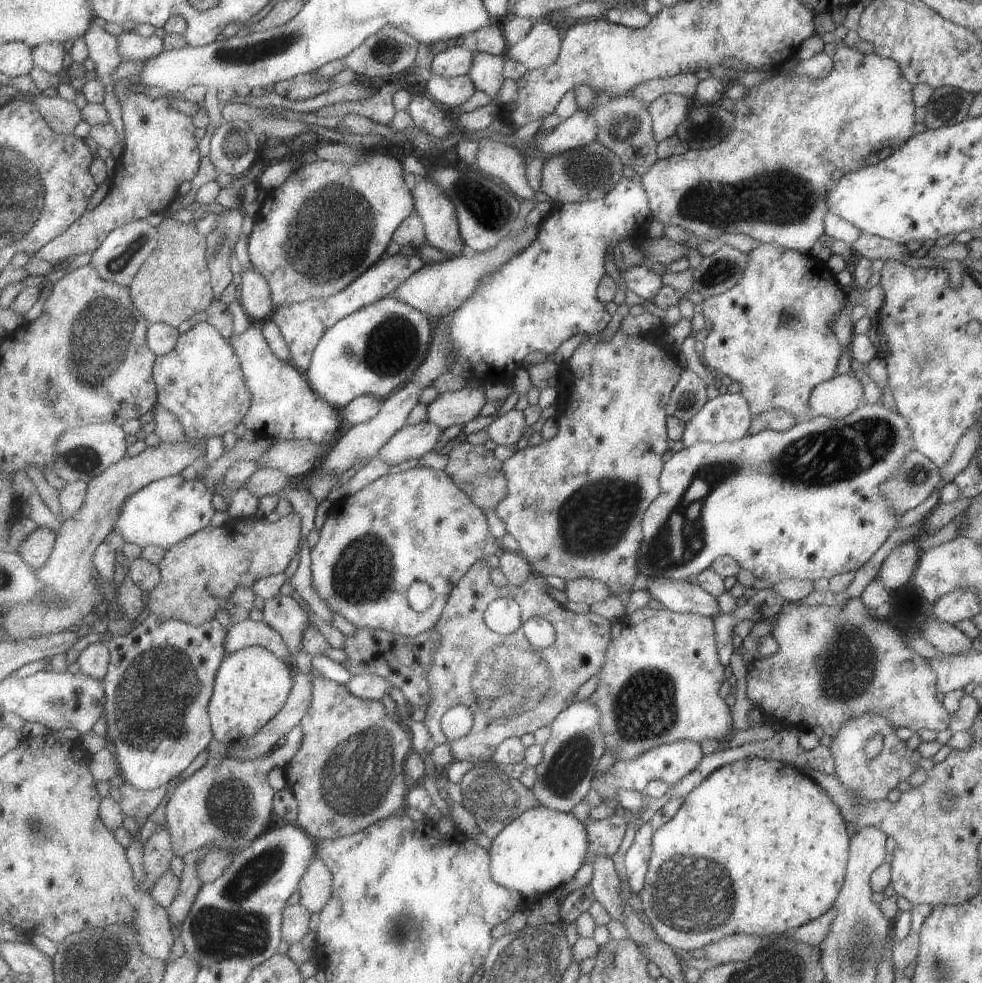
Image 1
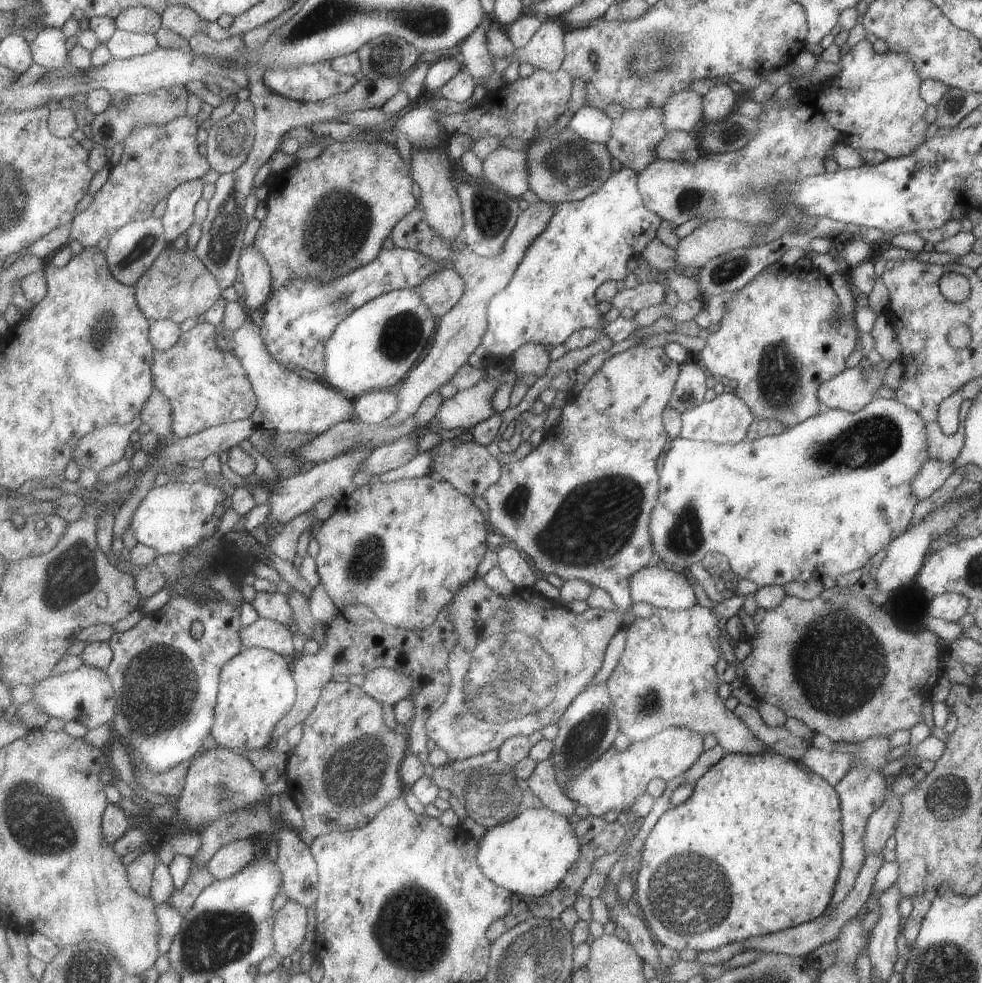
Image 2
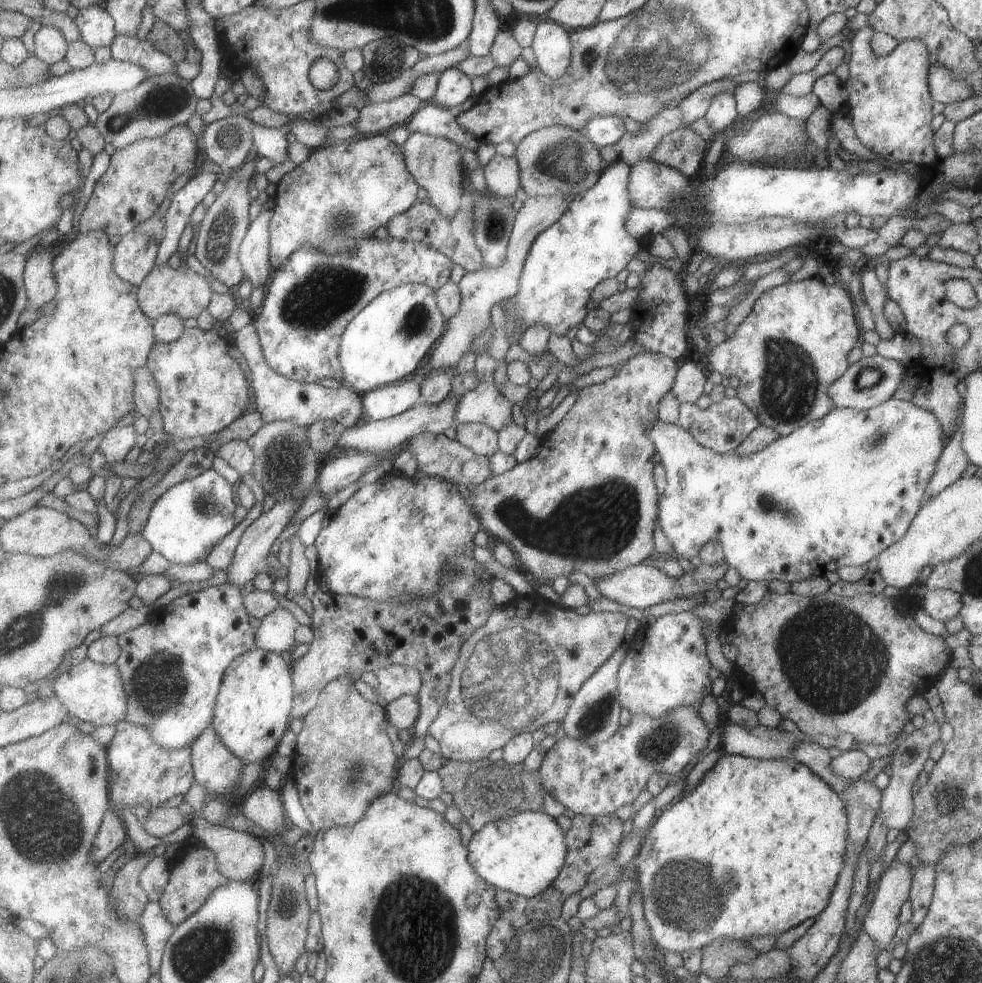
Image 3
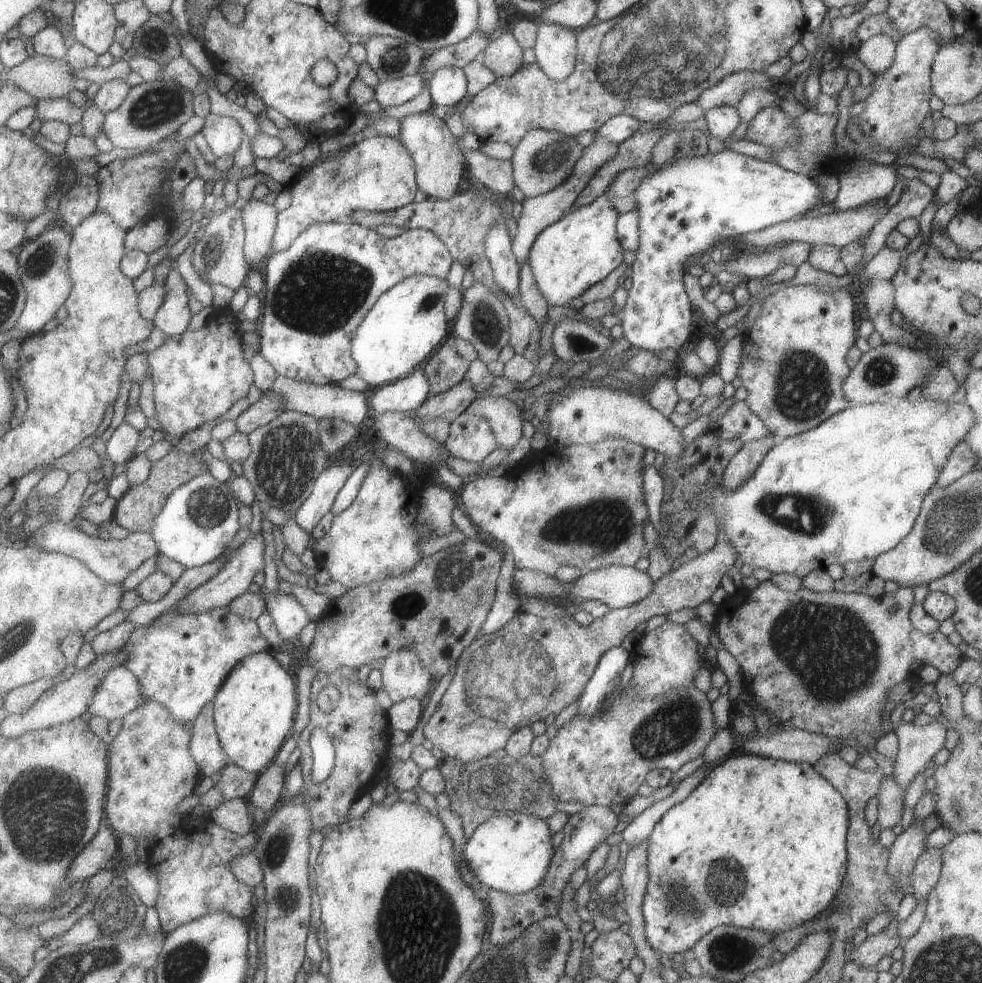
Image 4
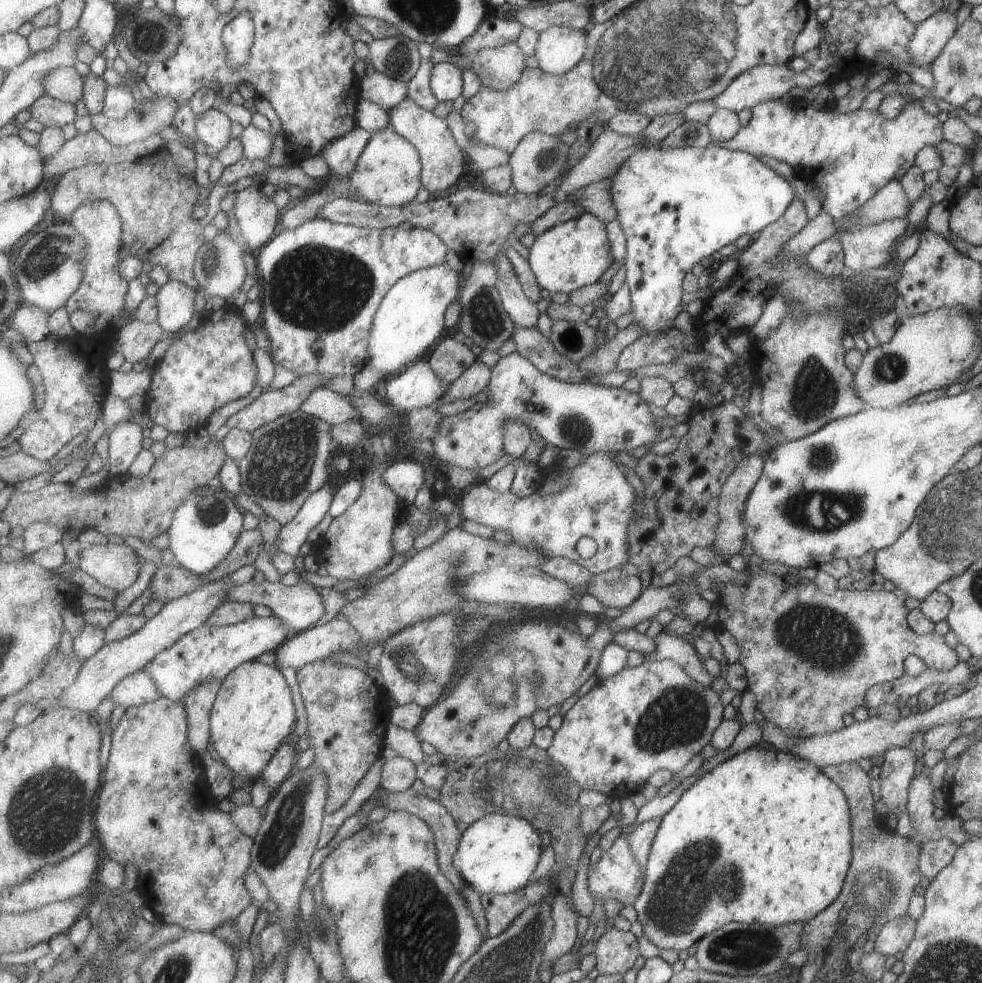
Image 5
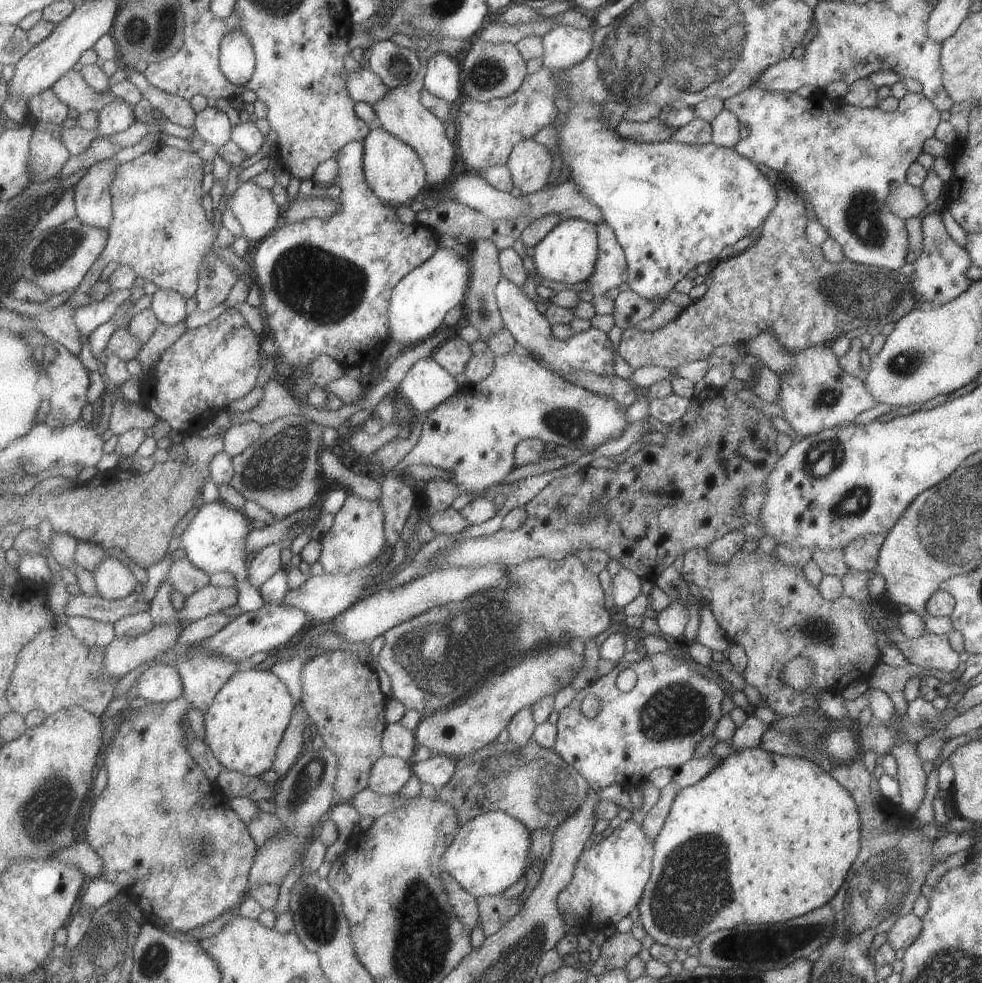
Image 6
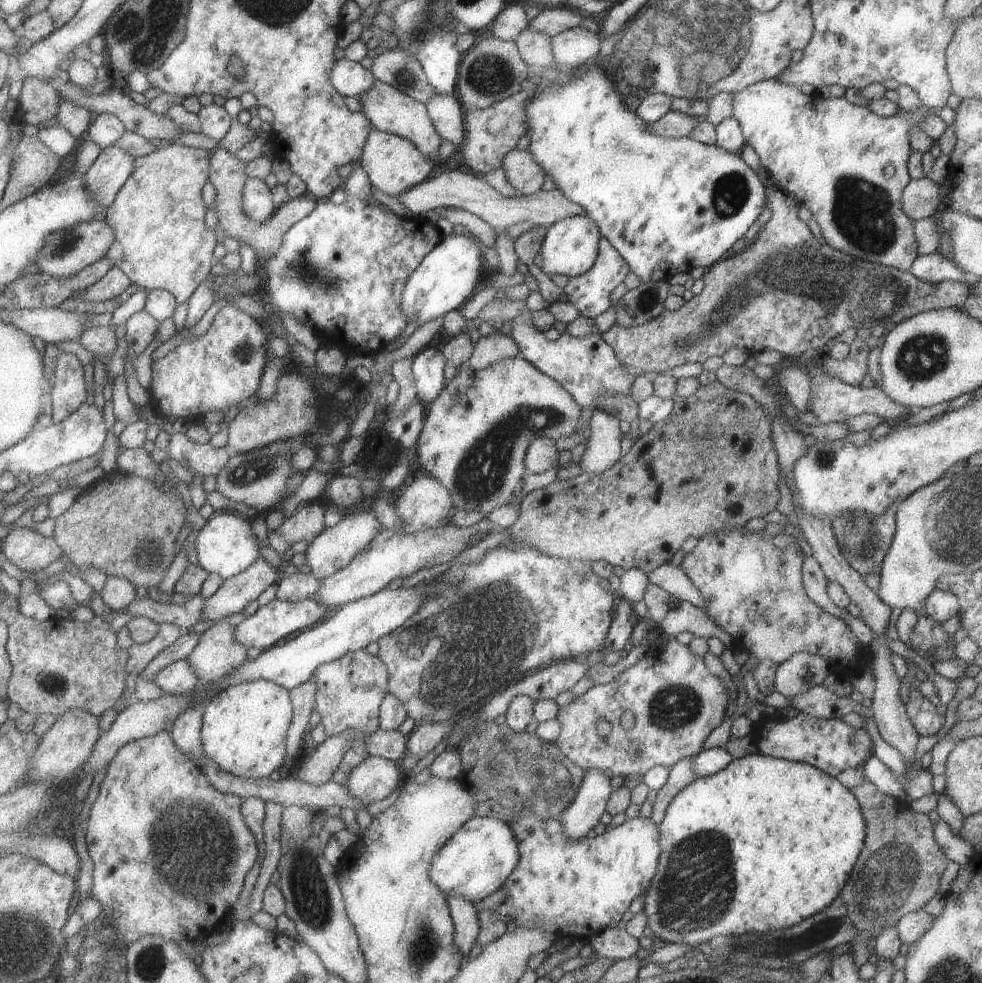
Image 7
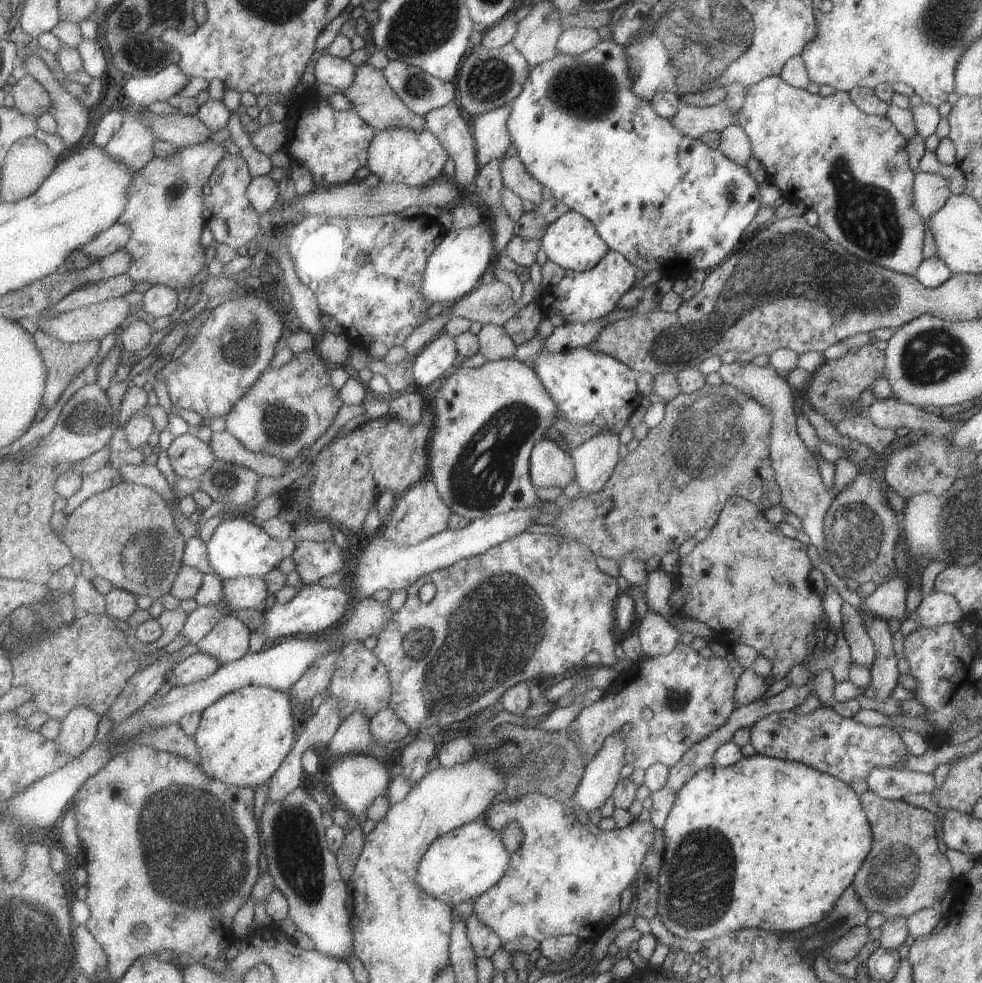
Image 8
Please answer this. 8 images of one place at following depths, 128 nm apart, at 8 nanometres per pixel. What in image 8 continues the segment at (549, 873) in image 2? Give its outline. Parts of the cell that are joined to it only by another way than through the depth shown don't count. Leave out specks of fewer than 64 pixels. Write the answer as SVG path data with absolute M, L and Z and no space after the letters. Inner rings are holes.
M479 819L438 838L422 860L418 882L436 898L457 907L466 901L475 902L500 884L507 876L513 858L502 832Z

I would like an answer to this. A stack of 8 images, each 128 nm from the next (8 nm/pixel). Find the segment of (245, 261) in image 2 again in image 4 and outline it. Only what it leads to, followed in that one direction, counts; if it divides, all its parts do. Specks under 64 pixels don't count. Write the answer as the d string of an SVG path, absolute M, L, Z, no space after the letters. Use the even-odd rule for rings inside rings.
M251 198L242 202L247 226L246 254L252 266L261 268L272 256L273 244L279 227L278 208L264 199Z

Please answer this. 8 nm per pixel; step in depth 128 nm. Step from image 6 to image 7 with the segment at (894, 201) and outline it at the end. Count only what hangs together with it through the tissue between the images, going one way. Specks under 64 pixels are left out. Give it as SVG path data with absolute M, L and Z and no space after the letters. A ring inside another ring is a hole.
M930 178L912 179L902 194L902 210L913 220L929 218L936 210L943 211L948 205L947 199L940 198L940 184Z

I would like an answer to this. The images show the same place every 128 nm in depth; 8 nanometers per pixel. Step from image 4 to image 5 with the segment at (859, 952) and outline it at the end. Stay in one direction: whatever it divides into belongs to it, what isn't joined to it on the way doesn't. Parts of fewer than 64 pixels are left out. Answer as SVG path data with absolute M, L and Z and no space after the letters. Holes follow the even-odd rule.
M908 913L904 917L898 917L887 922L882 930L876 932L874 951L885 957L904 952L914 940L916 927L917 920L911 918Z

